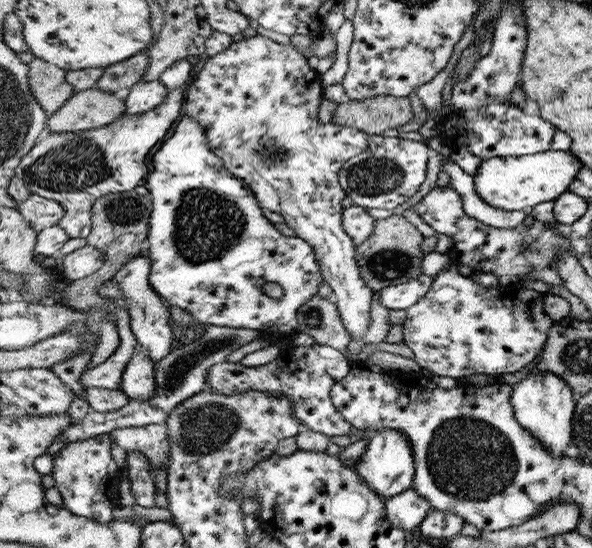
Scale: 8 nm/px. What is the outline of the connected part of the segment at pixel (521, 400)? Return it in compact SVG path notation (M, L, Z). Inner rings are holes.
M535 368L518 384L513 385L512 404L517 420L554 456L566 455L566 449L572 443L576 398L573 390L561 377Z

